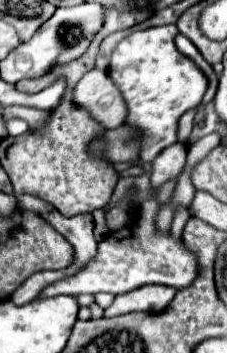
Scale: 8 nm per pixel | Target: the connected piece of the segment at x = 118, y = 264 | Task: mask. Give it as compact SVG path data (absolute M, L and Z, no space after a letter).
M150 196L138 212L138 222L130 228L122 228L110 232L106 240L98 244L96 260L82 270L80 274L60 280L42 290L40 296L58 296L58 294L96 294L96 292L110 292L110 294L124 294L144 284L164 284L176 290L186 288L196 278L196 256L184 248L182 242L174 240L170 234L154 232L154 216L158 210L158 200Z

